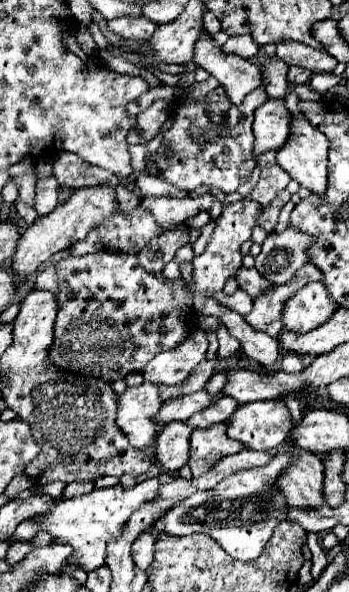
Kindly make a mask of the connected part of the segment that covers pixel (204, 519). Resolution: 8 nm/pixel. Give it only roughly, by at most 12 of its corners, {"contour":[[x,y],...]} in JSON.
{"contour":[[295,450],[225,478],[155,526],[207,534],[241,562],[257,560],[279,522],[275,486]]}

